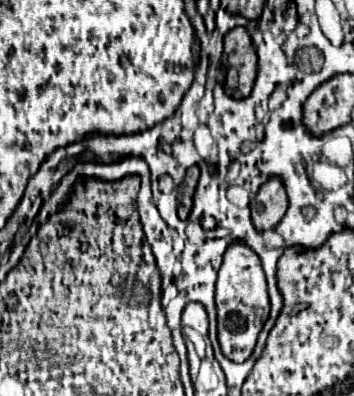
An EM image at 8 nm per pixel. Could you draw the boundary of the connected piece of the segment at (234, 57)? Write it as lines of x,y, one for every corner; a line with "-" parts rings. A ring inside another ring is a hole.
238,26
225,35
224,54
227,56
227,63
222,68
223,75
226,76
228,65
236,67
238,75
240,75
238,87
234,89
234,97
236,99
248,97
254,87
258,57
256,57
256,49
252,45
252,37
248,35
244,27

